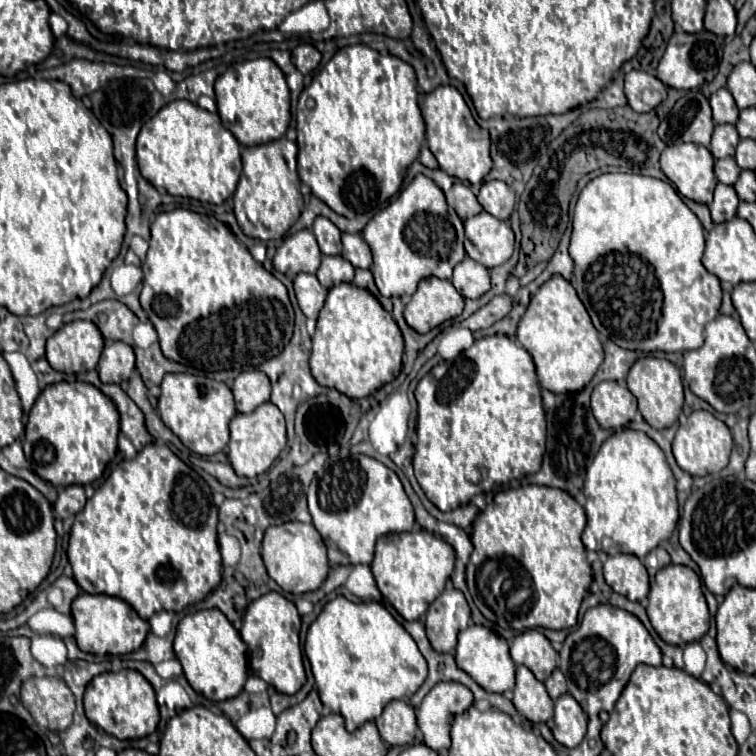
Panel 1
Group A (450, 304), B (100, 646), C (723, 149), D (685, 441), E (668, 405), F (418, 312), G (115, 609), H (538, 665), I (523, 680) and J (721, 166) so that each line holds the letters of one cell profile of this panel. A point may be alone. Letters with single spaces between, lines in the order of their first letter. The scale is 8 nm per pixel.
A F
B G
C
D
E
H
I
J

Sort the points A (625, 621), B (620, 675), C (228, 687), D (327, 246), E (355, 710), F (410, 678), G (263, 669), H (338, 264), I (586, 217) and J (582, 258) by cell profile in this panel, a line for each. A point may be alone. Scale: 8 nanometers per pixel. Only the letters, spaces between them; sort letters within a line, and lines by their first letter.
A B
C
D
E F
G
H
I J

